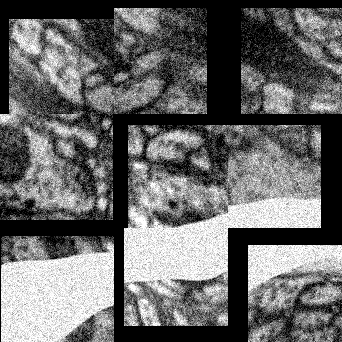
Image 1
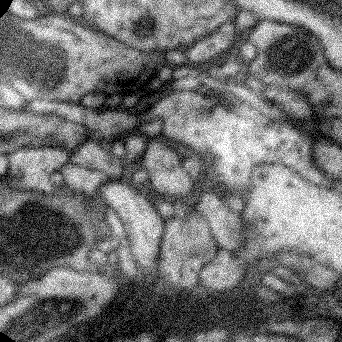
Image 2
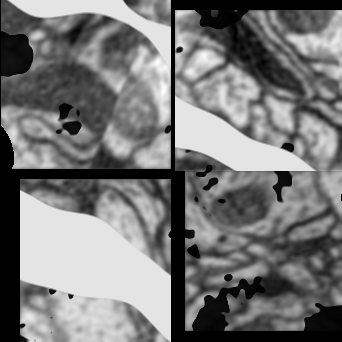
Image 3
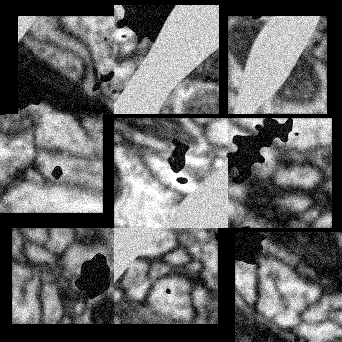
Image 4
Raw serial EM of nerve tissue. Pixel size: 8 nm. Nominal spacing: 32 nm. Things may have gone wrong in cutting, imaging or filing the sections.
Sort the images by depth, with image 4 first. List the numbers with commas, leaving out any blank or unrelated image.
4, 3, 1, 2

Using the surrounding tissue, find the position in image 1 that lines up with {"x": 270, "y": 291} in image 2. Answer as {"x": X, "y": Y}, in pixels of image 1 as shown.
{"x": 321, "y": 100}

